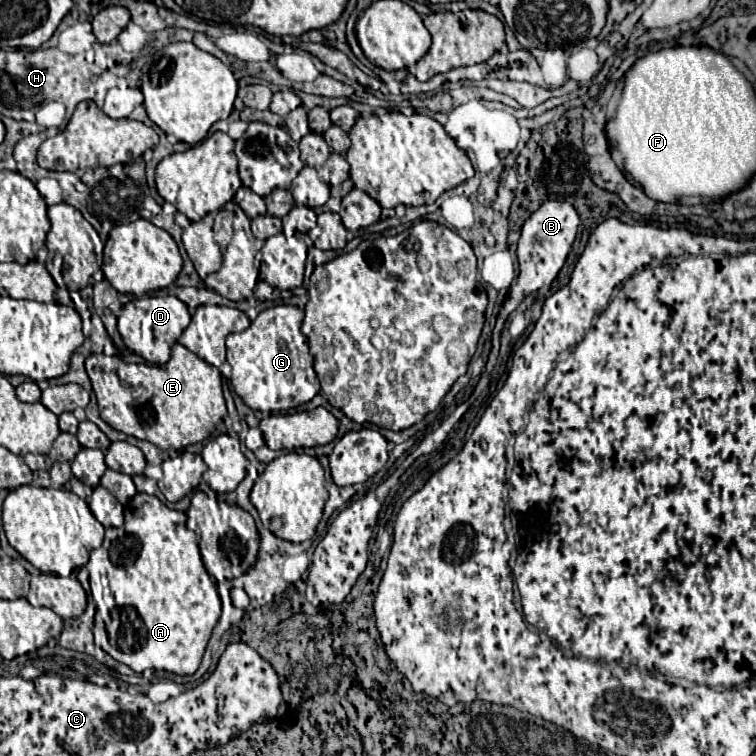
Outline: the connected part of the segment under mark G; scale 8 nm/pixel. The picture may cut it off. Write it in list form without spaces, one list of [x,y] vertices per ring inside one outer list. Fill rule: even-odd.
[[[279,305],[259,313],[241,333],[227,337],[227,363],[231,365],[231,385],[243,403],[257,411],[279,413],[311,401],[319,393],[305,335],[301,333],[303,311],[293,305]]]

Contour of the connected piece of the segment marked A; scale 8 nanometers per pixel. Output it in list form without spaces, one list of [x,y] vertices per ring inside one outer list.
[[[137,493],[127,505],[125,505],[125,525],[123,525],[123,533],[121,529],[107,529],[107,535],[105,535],[105,541],[99,549],[91,551],[89,555],[89,563],[87,563],[87,569],[89,569],[89,583],[91,583],[91,595],[93,595],[93,601],[97,605],[97,613],[99,617],[103,619],[105,623],[105,631],[107,631],[107,641],[109,641],[109,649],[107,653],[117,659],[119,663],[125,663],[129,665],[133,671],[141,673],[145,669],[163,669],[163,671],[171,671],[171,673],[177,673],[177,675],[193,675],[201,663],[201,657],[205,653],[205,647],[207,647],[207,641],[211,637],[211,631],[217,623],[221,615],[221,599],[219,593],[217,593],[217,587],[213,585],[209,573],[205,571],[203,567],[203,561],[201,561],[201,553],[199,553],[199,537],[187,529],[187,515],[181,513],[181,511],[175,511],[175,509],[169,509],[167,505],[163,505],[155,495],[147,495],[147,493]]]

